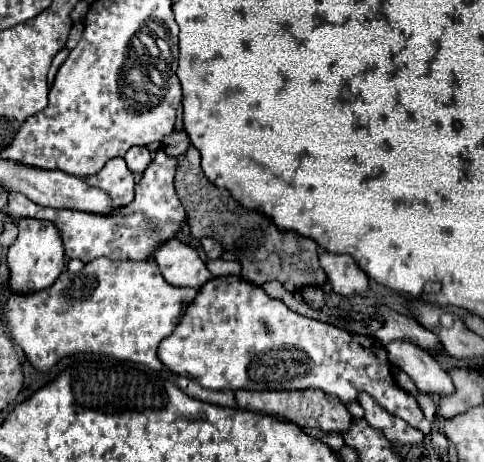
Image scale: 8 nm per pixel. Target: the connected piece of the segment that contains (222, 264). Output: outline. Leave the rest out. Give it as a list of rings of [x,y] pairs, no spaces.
[[[214,259],[206,261],[206,267],[210,269],[212,275],[240,275],[242,265],[238,261],[224,261],[224,259]]]

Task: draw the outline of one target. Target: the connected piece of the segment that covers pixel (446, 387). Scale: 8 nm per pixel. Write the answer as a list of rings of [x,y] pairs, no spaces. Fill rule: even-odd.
[[[392,341],[386,345],[388,359],[412,377],[422,395],[452,395],[454,383],[450,375],[438,365],[438,361],[424,349],[406,341]]]

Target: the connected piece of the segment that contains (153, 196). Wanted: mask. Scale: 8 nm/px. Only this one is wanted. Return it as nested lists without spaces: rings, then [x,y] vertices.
[[[162,147],[156,151],[152,163],[146,167],[146,171],[142,173],[142,179],[136,183],[136,197],[130,205],[126,207],[116,207],[114,213],[110,213],[110,217],[102,217],[96,213],[80,213],[80,211],[72,211],[72,209],[50,209],[50,207],[42,207],[32,203],[28,197],[24,197],[22,193],[10,193],[8,197],[8,209],[6,213],[12,217],[36,217],[36,219],[50,219],[52,223],[58,225],[60,233],[62,233],[62,241],[66,247],[66,257],[70,259],[80,259],[84,263],[98,259],[98,257],[108,257],[114,261],[146,261],[154,257],[154,251],[158,251],[166,241],[174,239],[178,229],[186,223],[186,211],[176,195],[174,189],[174,173],[176,173],[176,165],[178,165],[178,157],[168,155]]]

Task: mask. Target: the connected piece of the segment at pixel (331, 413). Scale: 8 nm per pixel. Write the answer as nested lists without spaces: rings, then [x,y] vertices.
[[[306,389],[306,391],[238,391],[236,403],[240,409],[246,411],[258,411],[266,415],[280,415],[288,419],[290,423],[302,425],[302,427],[316,427],[326,433],[346,433],[352,423],[352,415],[348,413],[346,405],[338,401],[338,397],[322,393],[318,389]]]

